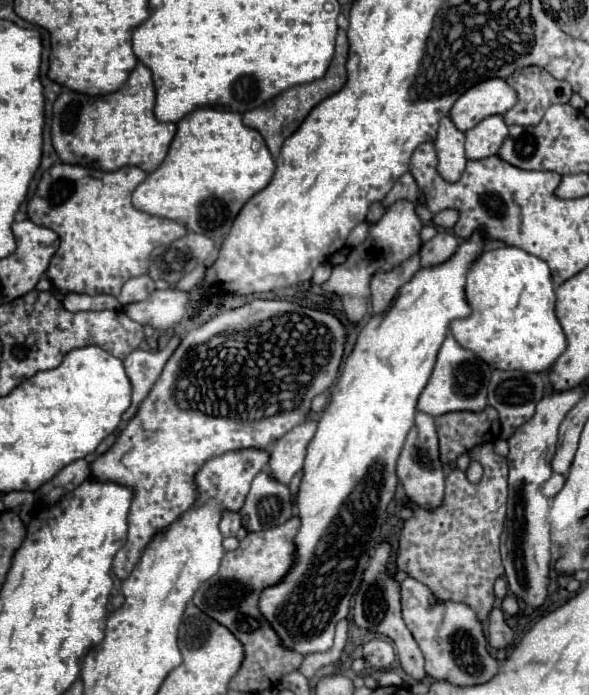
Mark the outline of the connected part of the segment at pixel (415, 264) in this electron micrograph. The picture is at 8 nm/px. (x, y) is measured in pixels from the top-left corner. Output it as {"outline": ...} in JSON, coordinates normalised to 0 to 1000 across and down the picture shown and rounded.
{"outline":[[[711,367],[691,373],[684,381],[671,384],[657,393],[640,393],[630,404],[630,439],[633,450],[650,450],[671,430],[674,419],[701,401],[701,396],[711,390]]]}

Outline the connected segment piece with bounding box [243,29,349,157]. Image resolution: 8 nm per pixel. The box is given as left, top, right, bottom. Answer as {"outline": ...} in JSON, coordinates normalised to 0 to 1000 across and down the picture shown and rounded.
{"outline":[[[576,42],[576,47],[572,47],[572,62],[569,62],[569,79],[565,79],[565,88],[562,88],[562,94],[559,94],[559,99],[555,99],[555,105],[552,105],[548,114],[531,117],[531,119],[518,119],[518,122],[501,122],[501,125],[480,131],[477,137],[463,140],[460,145],[447,148],[443,154],[436,154],[436,157],[430,157],[430,160],[419,160],[419,163],[413,165],[413,177],[447,194],[447,200],[450,200],[450,206],[453,206],[453,212],[457,212],[457,217],[460,217],[463,226],[474,223],[474,214],[477,214],[480,203],[511,180],[511,174],[518,171],[518,165],[521,165],[542,145],[548,145],[552,140],[572,134],[572,131],[586,122],[586,117],[589,117],[589,105],[586,105],[589,73],[593,73],[589,50],[586,50],[582,42]]]}

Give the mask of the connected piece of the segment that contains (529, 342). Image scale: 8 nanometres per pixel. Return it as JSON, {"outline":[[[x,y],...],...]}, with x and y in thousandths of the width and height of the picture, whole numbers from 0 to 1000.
{"outline":[[[864,353],[817,364],[796,384],[789,427],[800,453],[766,462],[762,479],[834,531],[915,537],[929,534],[959,505],[959,479],[942,456],[942,416],[932,384],[915,370]]]}

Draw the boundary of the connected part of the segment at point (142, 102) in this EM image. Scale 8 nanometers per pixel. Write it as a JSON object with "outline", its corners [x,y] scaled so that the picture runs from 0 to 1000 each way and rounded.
{"outline":[[[233,91],[216,119],[185,137],[151,140],[127,131],[107,131],[90,151],[87,203],[107,235],[154,240],[168,246],[199,246],[212,237],[226,237],[256,249],[280,229],[290,200],[297,194],[297,177],[273,177],[260,165],[263,125],[256,102]]]}

